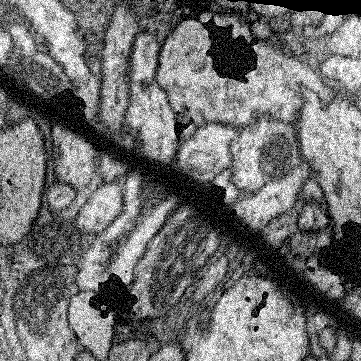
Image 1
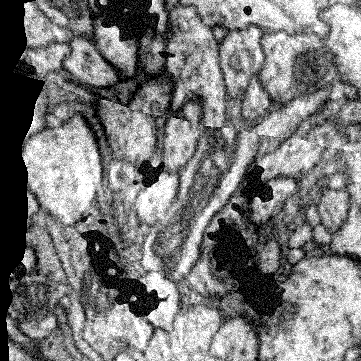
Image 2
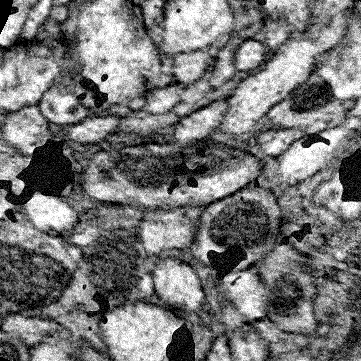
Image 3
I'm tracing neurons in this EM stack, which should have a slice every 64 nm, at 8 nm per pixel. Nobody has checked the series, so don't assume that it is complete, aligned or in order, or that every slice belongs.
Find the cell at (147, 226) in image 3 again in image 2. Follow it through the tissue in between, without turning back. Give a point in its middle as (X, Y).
(151, 205)

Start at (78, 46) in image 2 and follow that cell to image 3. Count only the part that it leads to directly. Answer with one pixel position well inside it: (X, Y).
(243, 291)

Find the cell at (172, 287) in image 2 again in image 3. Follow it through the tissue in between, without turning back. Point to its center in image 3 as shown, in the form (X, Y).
(47, 211)

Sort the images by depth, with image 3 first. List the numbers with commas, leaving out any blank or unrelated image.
3, 1, 2

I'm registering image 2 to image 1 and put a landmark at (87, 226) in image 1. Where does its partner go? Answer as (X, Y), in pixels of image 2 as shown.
(150, 211)

